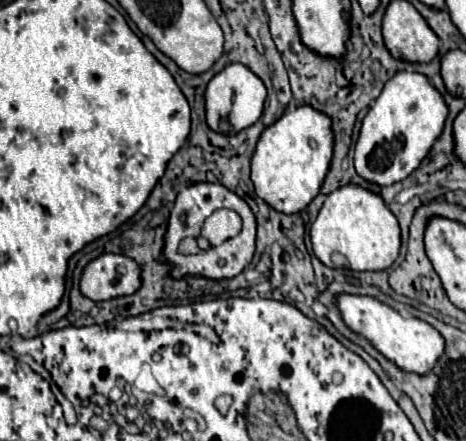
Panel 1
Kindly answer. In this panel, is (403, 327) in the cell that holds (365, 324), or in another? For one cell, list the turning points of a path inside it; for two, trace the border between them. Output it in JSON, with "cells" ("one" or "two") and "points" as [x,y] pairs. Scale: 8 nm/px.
{"cells":"one","points":[[393,337]]}

